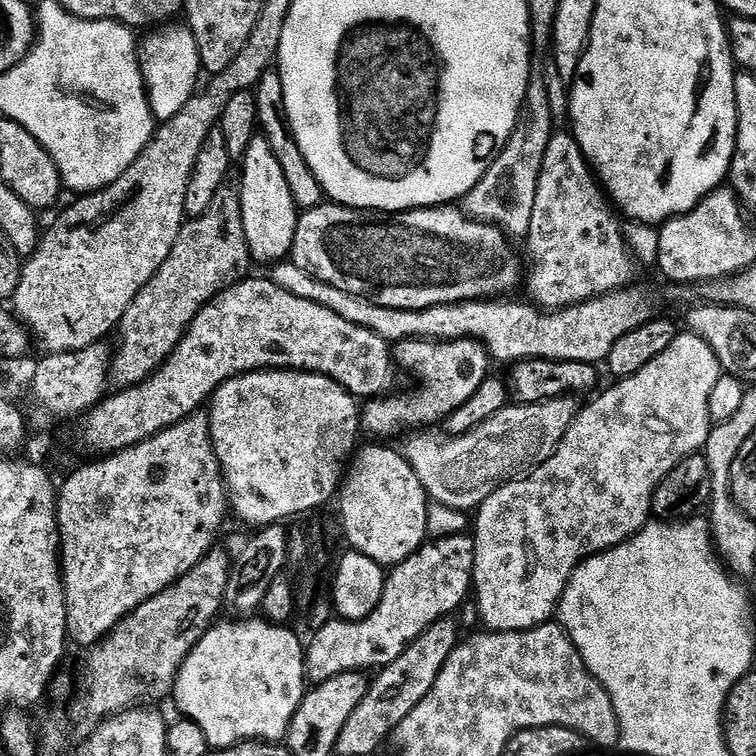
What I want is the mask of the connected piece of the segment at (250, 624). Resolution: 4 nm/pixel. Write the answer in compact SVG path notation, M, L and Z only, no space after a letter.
M244 618L234 622L219 621L208 629L194 649L185 658L182 666L179 668L176 685L172 688L171 699L176 700L176 708L181 717L198 722L198 726L202 726L202 734L206 734L209 749L219 750L222 748L232 748L235 744L242 744L245 740L259 740L261 742L280 742L288 735L288 724L294 718L294 714L298 710L298 706L302 702L306 691L307 676L304 668L304 650L305 645L303 639L300 640L285 625L273 624L264 618Z

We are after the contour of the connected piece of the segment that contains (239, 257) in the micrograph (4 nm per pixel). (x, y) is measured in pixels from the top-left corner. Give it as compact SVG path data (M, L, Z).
M222 187L207 197L206 203L201 216L185 219L170 258L124 311L118 325L120 345L110 360L113 385L131 388L152 376L170 358L196 315L215 296L249 275L248 267L253 267L254 261L246 242L246 226L242 226L239 187Z

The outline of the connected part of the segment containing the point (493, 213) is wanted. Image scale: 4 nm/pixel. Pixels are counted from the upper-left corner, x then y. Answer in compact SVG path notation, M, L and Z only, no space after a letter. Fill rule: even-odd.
M540 78L533 79L528 86L528 97L524 99L523 106L516 119L516 129L504 143L503 148L496 153L492 165L482 174L482 178L463 197L462 208L473 220L482 220L485 224L495 224L497 228L506 230L509 237L527 237L530 218L534 214L534 198L538 194L538 178L542 174L542 158L546 158L546 146L554 135L552 124L550 98L547 97L547 88Z

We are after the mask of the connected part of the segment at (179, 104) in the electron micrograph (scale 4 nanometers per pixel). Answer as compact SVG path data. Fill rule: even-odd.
M169 22L153 29L138 46L140 68L143 71L144 85L148 94L148 104L153 117L160 122L169 120L178 114L186 102L195 95L201 75L200 55L197 40L191 28L180 22Z

